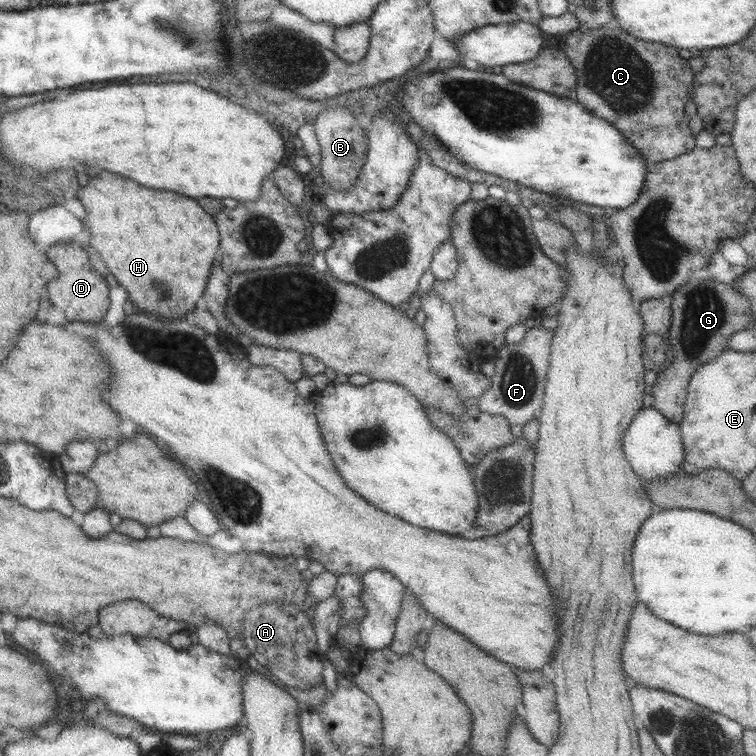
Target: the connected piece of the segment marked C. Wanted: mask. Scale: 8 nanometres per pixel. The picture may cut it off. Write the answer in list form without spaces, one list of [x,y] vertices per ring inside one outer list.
[[[612,24],[593,30],[579,27],[571,31],[565,38],[562,51],[576,75],[576,102],[592,116],[602,118],[619,130],[621,137],[639,151],[647,166],[675,158],[695,148],[694,136],[687,127],[689,118],[684,112],[687,91],[695,81],[695,73],[689,63],[679,57],[678,49],[659,42],[639,40]]]

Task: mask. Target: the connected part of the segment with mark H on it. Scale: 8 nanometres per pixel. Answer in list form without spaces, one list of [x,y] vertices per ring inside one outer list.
[[[109,172],[91,178],[83,188],[79,188],[77,198],[83,204],[92,250],[141,312],[167,320],[183,319],[193,311],[205,290],[212,265],[218,262],[220,243],[213,218],[199,208],[195,200],[173,192],[143,188],[137,182]]]

